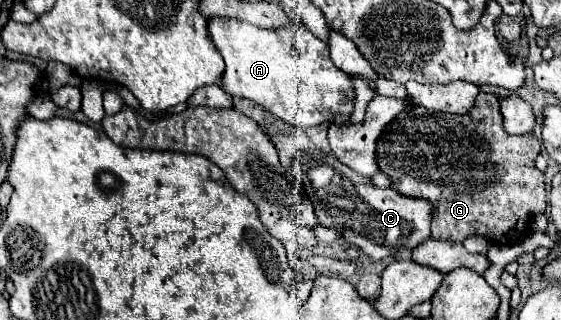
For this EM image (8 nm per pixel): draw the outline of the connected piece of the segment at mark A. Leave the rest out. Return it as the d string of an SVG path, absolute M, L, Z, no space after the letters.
M219 17L207 19L207 31L211 41L215 43L217 51L225 59L225 71L221 75L221 87L231 97L245 97L261 105L265 111L273 113L275 117L295 125L295 127L315 127L325 121L331 121L335 115L351 115L353 113L353 101L355 101L355 89L353 89L353 77L339 71L333 61L329 59L327 43L319 37L313 37L313 33L307 29L305 23L289 23L283 29L261 29L255 25L249 25L247 21L239 19L227 19L223 21Z

